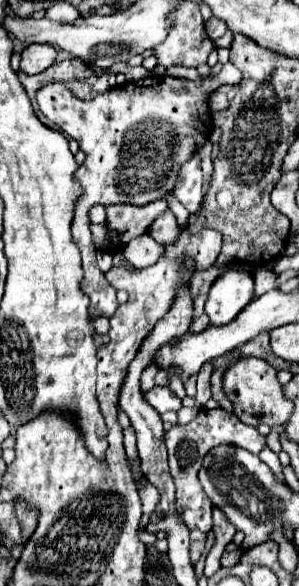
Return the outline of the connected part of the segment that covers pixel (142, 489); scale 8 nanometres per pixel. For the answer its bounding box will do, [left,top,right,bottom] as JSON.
[138,481,158,529]

